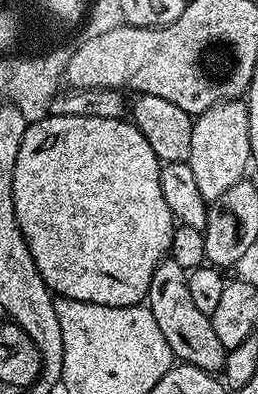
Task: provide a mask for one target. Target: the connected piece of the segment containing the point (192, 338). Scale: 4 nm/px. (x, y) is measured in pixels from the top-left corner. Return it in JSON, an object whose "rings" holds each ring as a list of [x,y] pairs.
{"rings":[[[166,257],[157,265],[155,274],[151,277],[151,287],[148,288],[145,303],[155,316],[155,323],[158,324],[159,331],[163,332],[163,337],[171,347],[176,360],[197,366],[201,370],[220,372],[224,368],[228,350],[225,350],[223,343],[216,336],[209,314],[201,311],[192,302],[191,291],[187,288],[187,279],[188,272],[175,260]]]}

